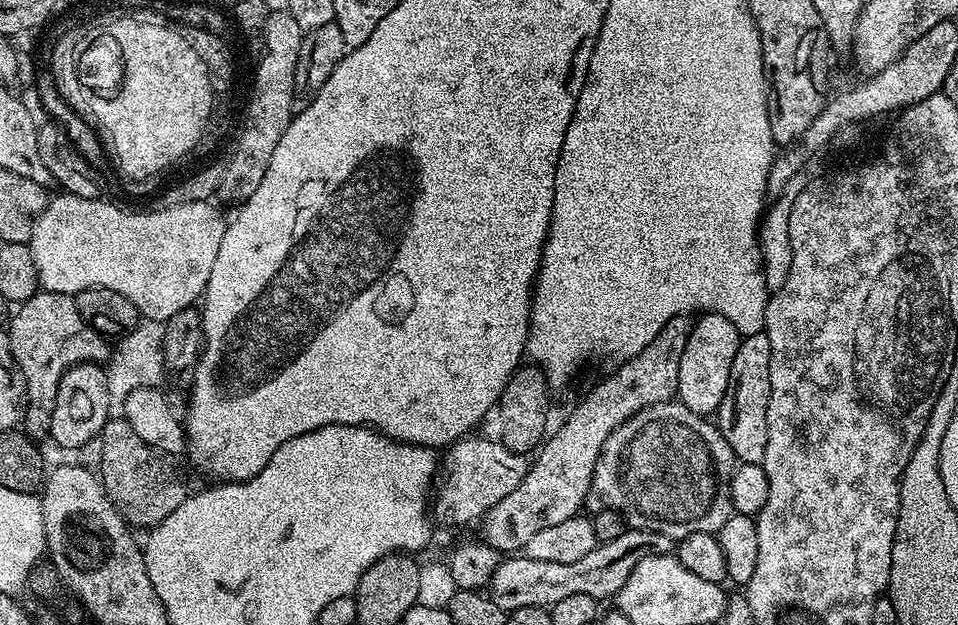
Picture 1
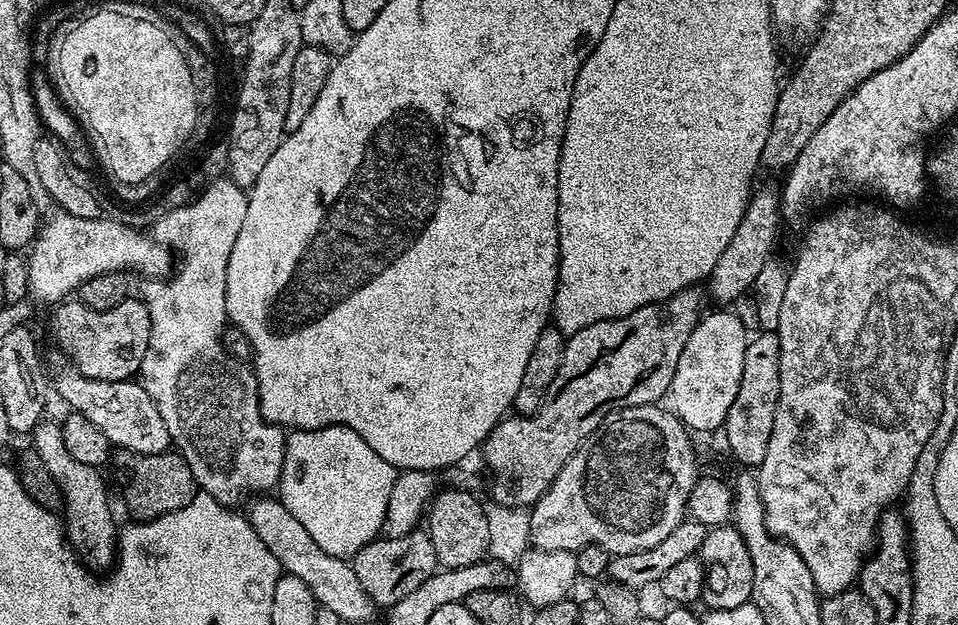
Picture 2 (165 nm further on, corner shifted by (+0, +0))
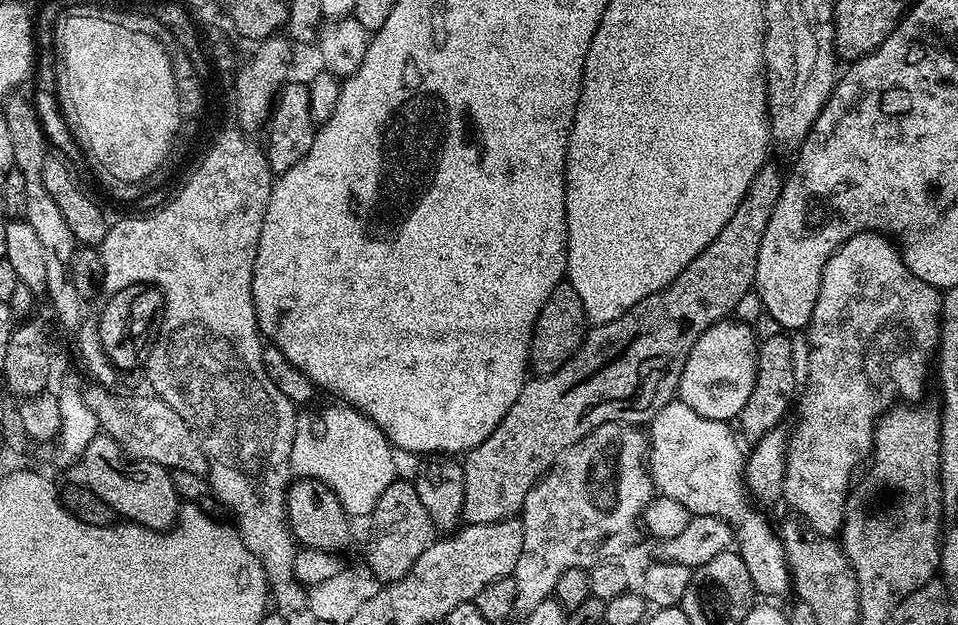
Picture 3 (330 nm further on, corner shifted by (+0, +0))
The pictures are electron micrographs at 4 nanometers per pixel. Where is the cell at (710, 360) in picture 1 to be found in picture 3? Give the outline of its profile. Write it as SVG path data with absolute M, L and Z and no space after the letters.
M735 318L719 320L694 342L694 350L690 350L682 370L678 399L686 402L694 414L702 414L702 418L735 421L746 406L746 398L750 398L750 390L754 390L757 347L753 325Z

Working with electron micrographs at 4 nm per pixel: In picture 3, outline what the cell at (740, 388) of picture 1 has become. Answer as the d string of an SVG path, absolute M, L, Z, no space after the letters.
M788 334L775 336L774 338L766 338L760 340L756 350L756 381L754 382L754 390L750 390L750 398L746 398L746 406L741 410L738 417L739 431L749 436L749 441L755 442L762 439L764 435L777 427L781 423L780 419L788 412L788 407L793 407L794 397L798 392L798 376L796 380L796 352L792 349L793 337Z

